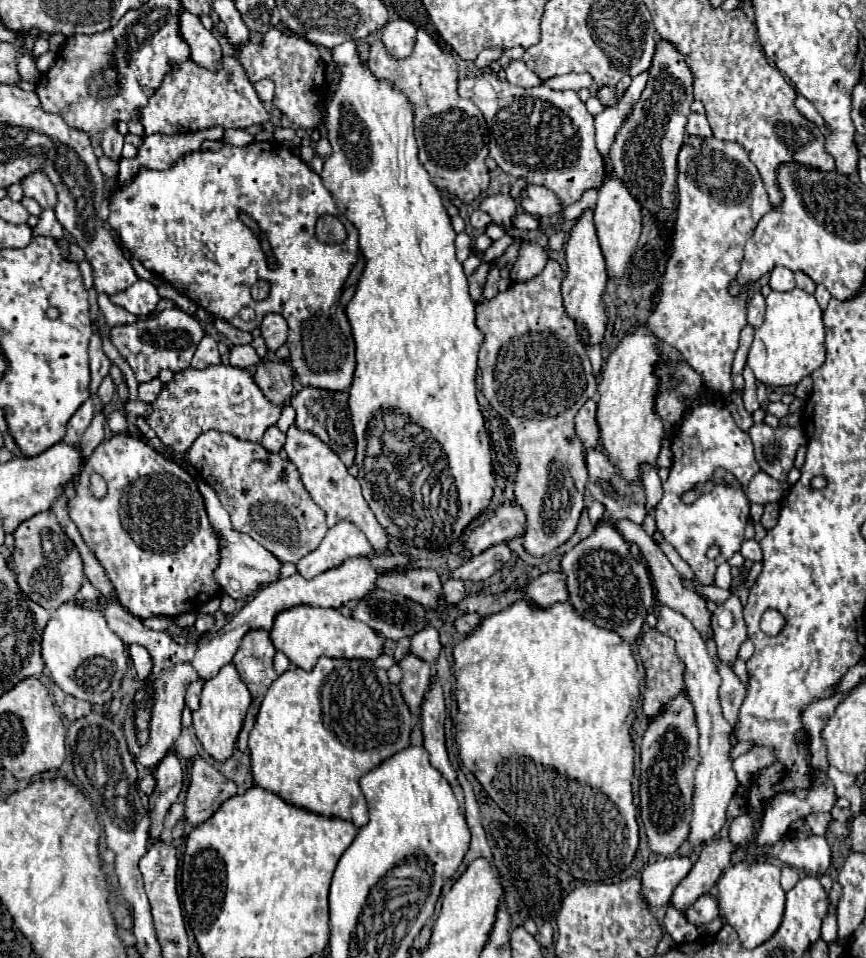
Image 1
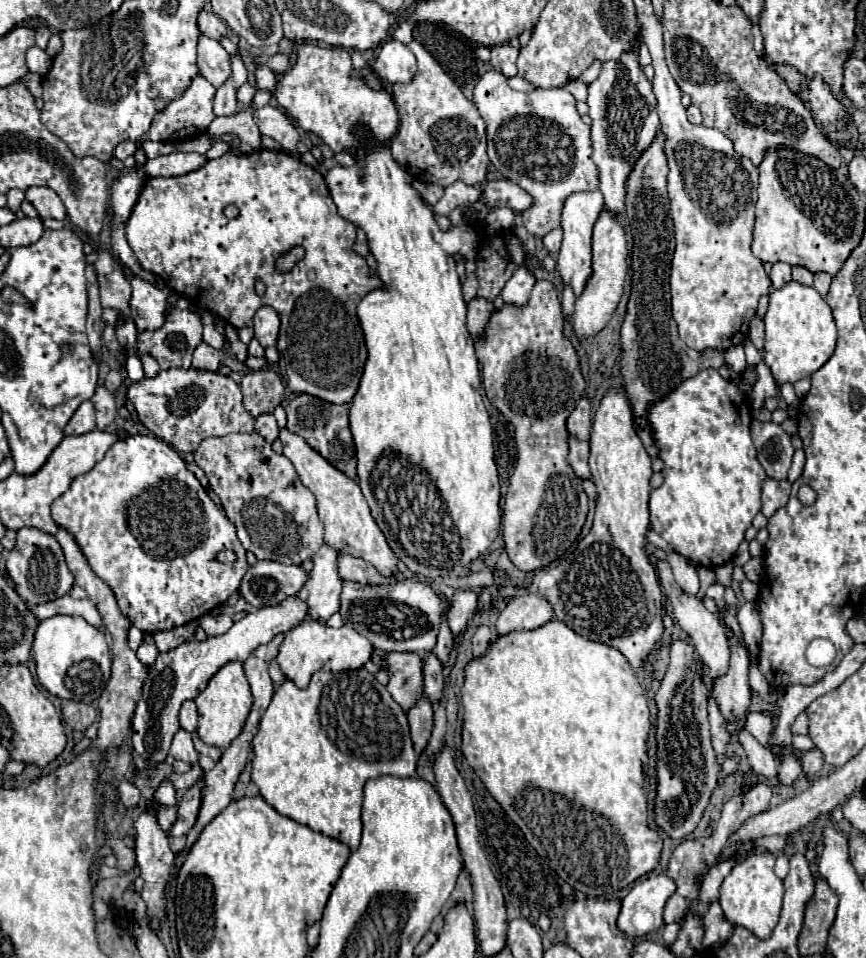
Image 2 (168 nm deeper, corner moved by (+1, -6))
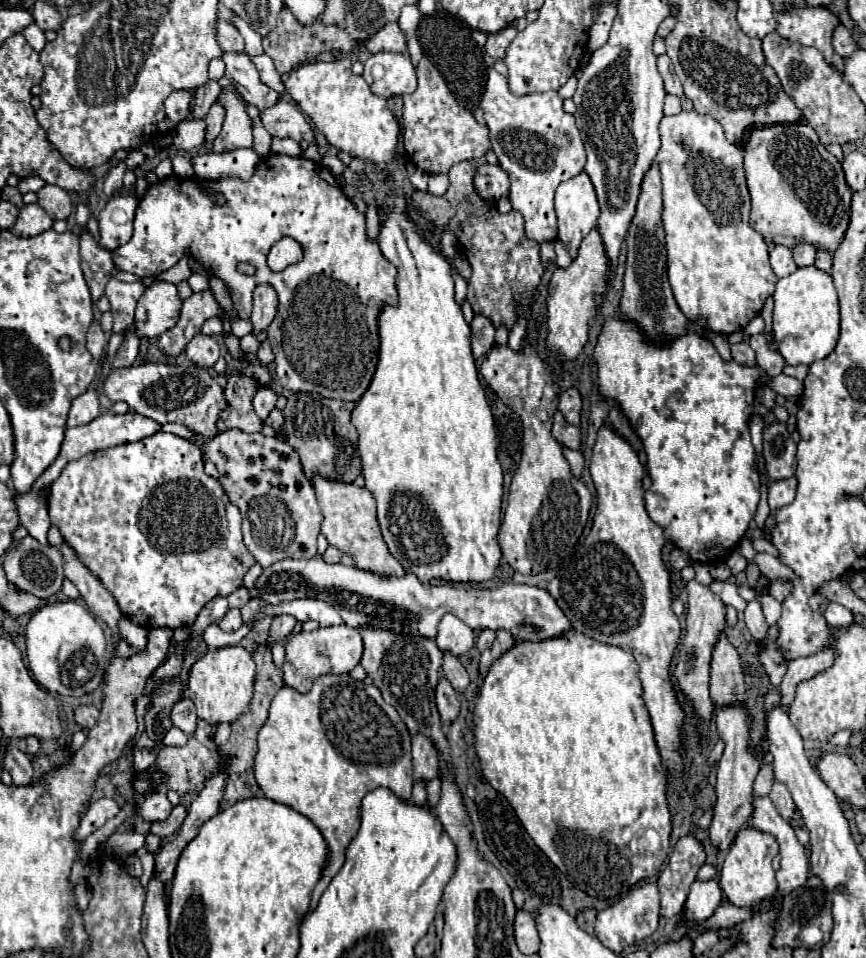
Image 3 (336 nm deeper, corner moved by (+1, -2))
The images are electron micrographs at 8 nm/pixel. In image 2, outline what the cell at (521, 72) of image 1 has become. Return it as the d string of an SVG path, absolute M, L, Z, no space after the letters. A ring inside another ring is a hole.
M509 44L495 46L491 48L491 66L497 72L505 74L507 78L513 78L517 76L517 56L519 56L519 50L511 48Z

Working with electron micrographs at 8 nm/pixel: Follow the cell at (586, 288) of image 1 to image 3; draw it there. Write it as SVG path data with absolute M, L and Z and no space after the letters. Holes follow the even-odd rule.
M585 172L561 182L555 190L555 212L559 218L559 240L567 244L571 258L577 256L581 238L593 230L599 218L595 188Z

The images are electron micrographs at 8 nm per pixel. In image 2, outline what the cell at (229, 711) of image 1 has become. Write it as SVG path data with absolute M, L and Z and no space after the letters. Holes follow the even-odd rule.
M229 662L225 664L207 684L207 688L195 698L197 710L199 710L199 728L197 734L207 746L215 746L221 750L227 750L229 744L241 734L243 724L249 716L253 698L249 692L249 682L243 674L241 662Z

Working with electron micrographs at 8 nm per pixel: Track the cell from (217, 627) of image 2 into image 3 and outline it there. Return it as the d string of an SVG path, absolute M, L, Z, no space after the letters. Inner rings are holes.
M237 608L229 610L229 612L223 616L223 620L219 622L219 626L221 626L225 632L235 632L235 630L241 628L241 624L243 624L243 620L241 620L241 612L239 612Z

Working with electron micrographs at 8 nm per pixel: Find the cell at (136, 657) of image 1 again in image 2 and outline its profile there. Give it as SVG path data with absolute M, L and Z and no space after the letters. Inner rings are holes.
M147 636L147 638L145 638L145 642L143 642L143 646L137 650L137 658L139 658L139 662L141 662L141 664L145 664L145 666L151 666L151 664L155 662L157 654L159 654L159 650L155 648L153 638L151 638L151 636Z

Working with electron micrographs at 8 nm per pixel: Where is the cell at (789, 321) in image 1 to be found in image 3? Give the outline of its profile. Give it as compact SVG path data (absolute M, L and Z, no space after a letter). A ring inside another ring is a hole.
M817 266L797 268L793 274L777 280L773 298L773 332L779 342L779 354L789 366L813 364L833 352L839 338L839 302L827 272Z

